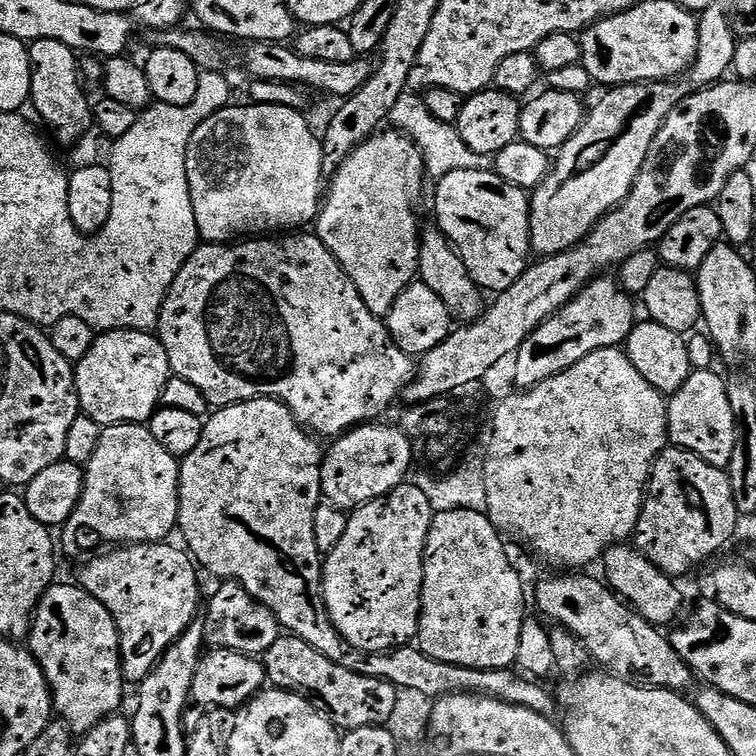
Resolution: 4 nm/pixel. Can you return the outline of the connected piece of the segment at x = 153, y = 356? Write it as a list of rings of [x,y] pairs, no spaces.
[[[119,328],[113,332],[101,332],[86,350],[82,359],[75,361],[76,393],[80,399],[80,410],[83,415],[94,418],[101,426],[110,424],[143,424],[147,425],[160,404],[160,395],[172,375],[170,358],[166,346],[162,346],[159,335],[152,332],[139,332],[129,328]]]

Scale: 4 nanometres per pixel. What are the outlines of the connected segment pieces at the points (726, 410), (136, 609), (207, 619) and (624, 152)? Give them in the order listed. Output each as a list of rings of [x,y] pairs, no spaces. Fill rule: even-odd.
[[[712,368],[694,370],[668,400],[668,439],[677,448],[684,448],[710,466],[727,469],[734,458],[738,418],[730,406],[729,385]]]
[[[172,542],[158,544],[125,544],[101,551],[80,572],[78,583],[87,590],[110,614],[120,631],[120,664],[124,667],[124,678],[129,685],[139,686],[152,673],[160,661],[160,655],[176,641],[190,626],[197,615],[196,607],[201,607],[200,580],[196,577],[197,565],[183,547],[175,548]]]
[[[224,582],[219,586],[221,588],[209,600],[207,597],[208,613],[203,613],[202,616],[207,647],[209,649],[225,648],[247,656],[263,657],[282,634],[276,615],[257,602],[241,584]]]
[[[645,80],[643,84],[617,84],[609,87],[608,92],[596,105],[591,105],[590,111],[585,115],[584,123],[576,133],[570,137],[565,144],[558,149],[554,156],[554,163],[551,165],[548,175],[543,181],[534,189],[530,196],[530,203],[532,206],[532,252],[537,257],[543,258],[546,256],[556,256],[560,252],[564,252],[567,248],[574,248],[577,244],[583,241],[584,237],[600,223],[600,219],[613,212],[620,207],[628,195],[632,193],[634,182],[638,178],[638,174],[642,170],[642,166],[646,162],[646,154],[650,154],[650,142],[658,134],[658,130],[664,125],[664,120],[670,114],[670,110],[675,104],[689,95],[690,88],[686,85],[680,84],[684,82],[677,82],[676,80]]]

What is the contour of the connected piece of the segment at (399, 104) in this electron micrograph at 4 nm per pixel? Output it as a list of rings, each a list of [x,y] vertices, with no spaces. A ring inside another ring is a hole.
[[[410,90],[404,92],[391,108],[389,121],[395,129],[415,141],[423,154],[425,169],[431,177],[434,175],[434,178],[439,178],[453,173],[454,170],[486,169],[493,171],[495,169],[495,156],[480,155],[472,151],[470,146],[467,146],[464,139],[462,139],[455,125],[442,122],[441,119],[431,114],[419,93],[414,93]]]

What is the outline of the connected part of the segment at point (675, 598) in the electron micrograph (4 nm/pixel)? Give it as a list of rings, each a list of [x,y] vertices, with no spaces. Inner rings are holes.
[[[631,543],[614,544],[604,551],[602,565],[604,564],[603,579],[609,588],[616,593],[619,599],[629,605],[639,616],[646,618],[646,622],[657,626],[671,625],[680,612],[684,600],[675,588],[673,577],[666,573],[654,562],[650,562]]]

